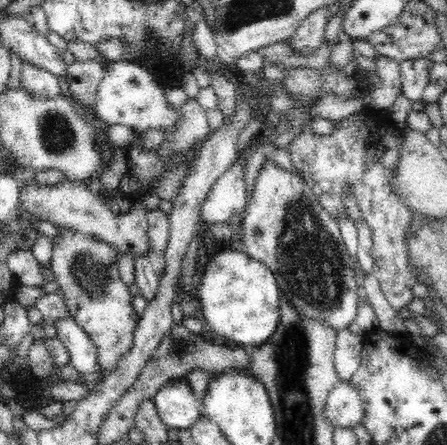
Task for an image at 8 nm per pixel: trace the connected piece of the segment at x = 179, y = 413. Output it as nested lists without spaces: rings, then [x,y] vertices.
[[[185,378],[172,379],[151,400],[168,429],[189,429],[195,420],[203,416],[202,397],[193,392]]]

